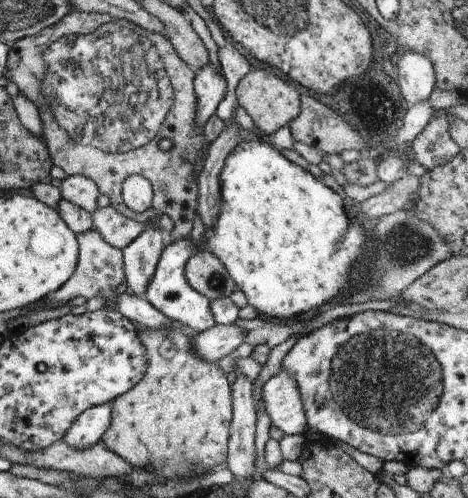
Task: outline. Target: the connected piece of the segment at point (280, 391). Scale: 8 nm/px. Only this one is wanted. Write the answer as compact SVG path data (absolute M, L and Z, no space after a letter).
M281 370L261 386L263 410L284 435L304 434L306 418L295 380Z

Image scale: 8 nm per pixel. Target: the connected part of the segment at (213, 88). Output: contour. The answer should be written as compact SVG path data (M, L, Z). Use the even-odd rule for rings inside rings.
M209 64L195 72L192 83L197 108L195 108L195 126L203 128L206 120L215 113L215 110L225 96L226 82L215 74Z

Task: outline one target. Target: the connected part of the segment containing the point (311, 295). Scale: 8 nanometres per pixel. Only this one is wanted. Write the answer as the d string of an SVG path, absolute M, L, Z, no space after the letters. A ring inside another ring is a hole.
M241 140L235 145L235 148L229 152L223 161L223 166L219 171L218 183L219 198L221 198L219 214L217 214L217 220L215 220L213 228L204 230L203 238L201 238L201 248L215 255L222 262L222 265L226 268L226 271L235 283L236 288L243 292L247 304L253 306L260 316L277 320L291 319L294 318L296 314L301 314L301 312L307 312L313 310L313 308L317 308L317 306L321 306L323 303L333 298L338 290L346 292L350 288L347 279L349 266L353 264L359 252L363 251L361 246L363 247L362 244L365 237L363 236L363 230L355 221L355 215L346 212L343 208L341 198L336 192L324 186L307 170L295 165L287 160L287 158L283 158L283 156L279 154L277 147L273 146L272 148L269 144L257 142L257 140L255 140L255 142Z

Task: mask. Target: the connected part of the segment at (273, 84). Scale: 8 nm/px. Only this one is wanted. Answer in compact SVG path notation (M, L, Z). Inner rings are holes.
M256 67L251 68L248 74L245 74L237 86L235 86L235 99L237 105L247 113L255 127L261 132L269 135L291 122L299 113L300 96L297 90L281 80L279 76L272 71L259 70Z

